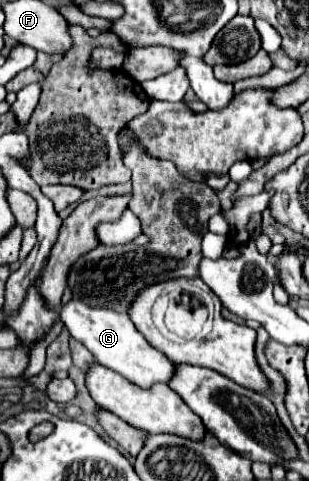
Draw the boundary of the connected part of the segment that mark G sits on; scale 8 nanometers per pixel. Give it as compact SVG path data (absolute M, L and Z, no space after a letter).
M71 299L61 307L61 321L69 329L71 337L81 341L93 353L97 363L117 371L143 389L151 387L153 383L167 383L175 373L175 365L161 351L147 343L147 339L131 323L129 315L107 307L91 307L79 299Z

